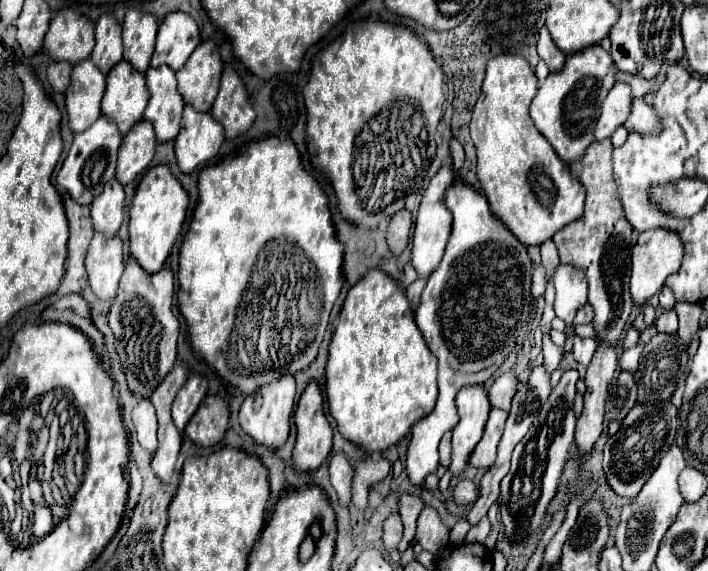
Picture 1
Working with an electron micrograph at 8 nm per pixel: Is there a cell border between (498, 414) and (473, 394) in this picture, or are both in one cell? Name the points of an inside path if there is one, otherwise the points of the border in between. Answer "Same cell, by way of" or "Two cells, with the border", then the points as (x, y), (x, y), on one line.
Two cells, with the border (467, 465), (470, 453), (472, 453), (478, 441), (482, 438), (486, 421), (493, 407)

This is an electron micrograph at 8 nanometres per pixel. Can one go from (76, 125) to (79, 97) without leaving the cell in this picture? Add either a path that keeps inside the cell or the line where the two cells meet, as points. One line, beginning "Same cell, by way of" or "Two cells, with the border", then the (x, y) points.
Same cell, by way of (75, 111)

